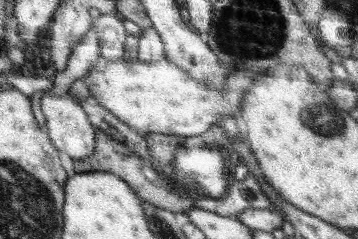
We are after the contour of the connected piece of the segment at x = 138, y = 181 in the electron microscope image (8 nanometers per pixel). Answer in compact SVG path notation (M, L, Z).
M97 128L96 150L94 154L84 160L70 160L69 163L74 173L103 171L120 175L122 179L125 179L125 182L130 183L135 188L140 200L147 200L147 202L151 202L151 204L155 204L155 206L163 210L169 210L169 212L173 213L185 213L187 210L194 208L191 197L177 193L177 191L167 183L167 179L165 179L147 159L142 159L133 154L125 143L120 143L120 141L113 139L112 136L109 136L109 134L106 134L99 128Z

